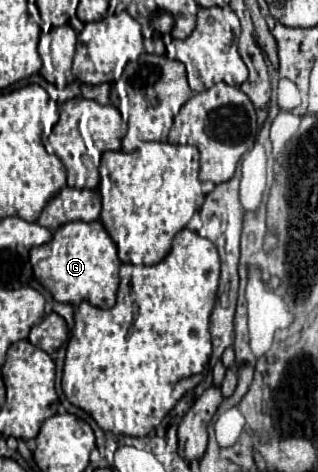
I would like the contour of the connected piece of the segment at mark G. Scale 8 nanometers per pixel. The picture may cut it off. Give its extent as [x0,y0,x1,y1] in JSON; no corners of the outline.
[31,222,119,308]

